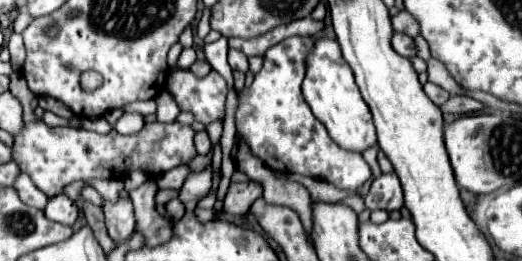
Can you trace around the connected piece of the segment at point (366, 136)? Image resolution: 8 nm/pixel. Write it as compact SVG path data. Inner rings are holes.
M317 39L313 51L307 57L307 75L303 81L303 95L313 115L327 127L331 139L347 151L363 153L377 143L371 111L363 101L359 87L353 79L351 67L345 63L339 43L335 39Z

